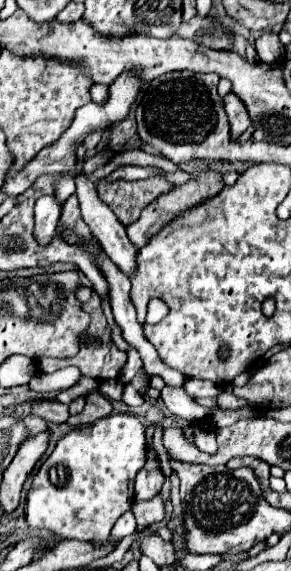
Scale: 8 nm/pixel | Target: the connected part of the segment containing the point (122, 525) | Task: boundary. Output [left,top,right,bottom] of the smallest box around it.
[112,510,136,540]

